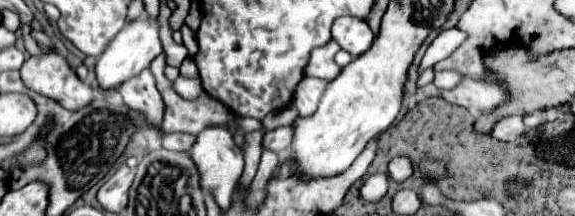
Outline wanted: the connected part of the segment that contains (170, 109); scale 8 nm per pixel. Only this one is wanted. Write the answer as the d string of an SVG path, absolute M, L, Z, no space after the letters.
M160 53L152 65L160 65L160 79L158 89L164 99L164 119L162 129L164 133L182 131L182 133L198 133L198 129L206 125L232 125L234 113L218 103L210 95L200 95L196 99L182 99L174 89L172 81L166 79L166 53Z

